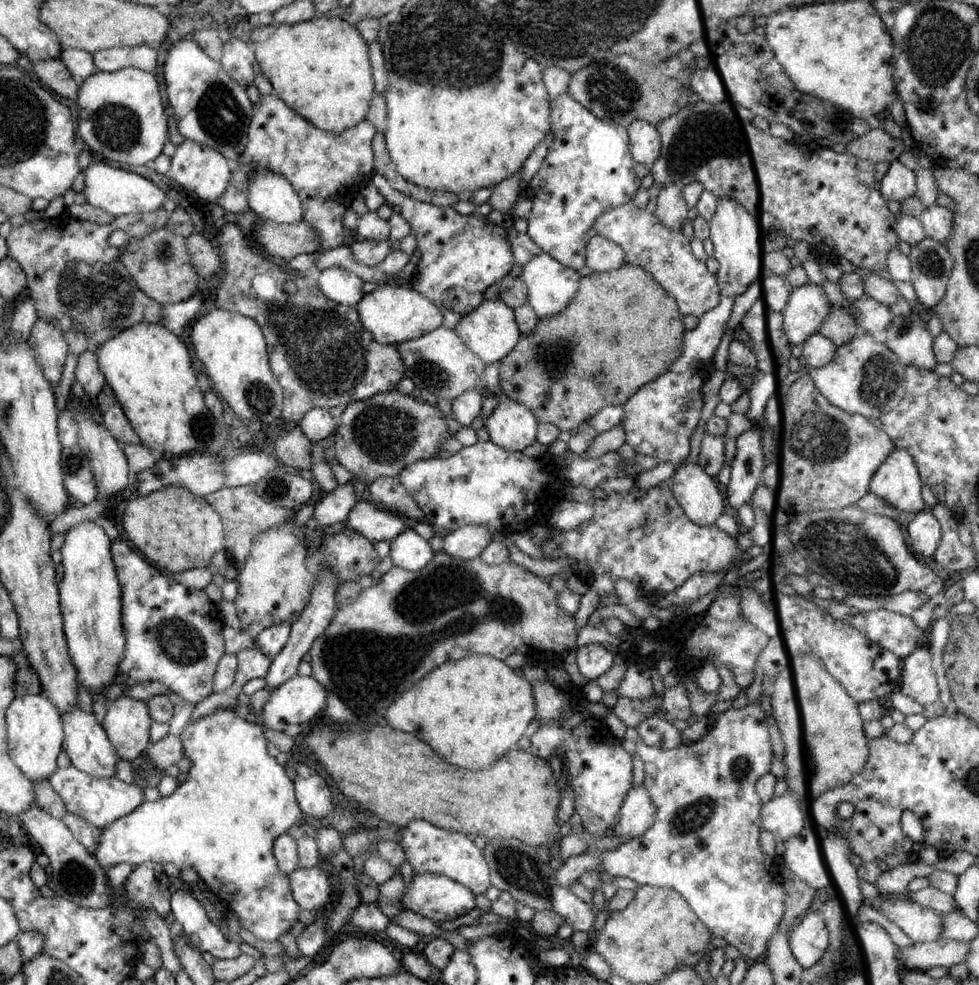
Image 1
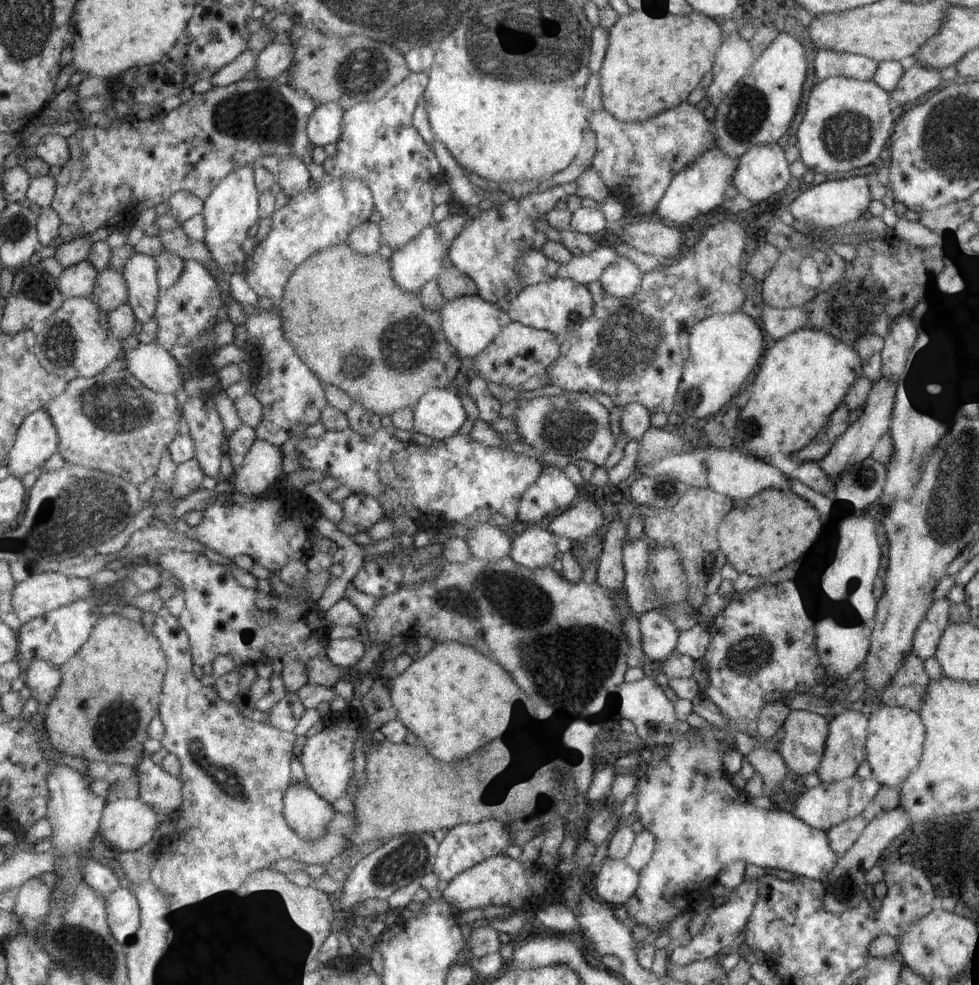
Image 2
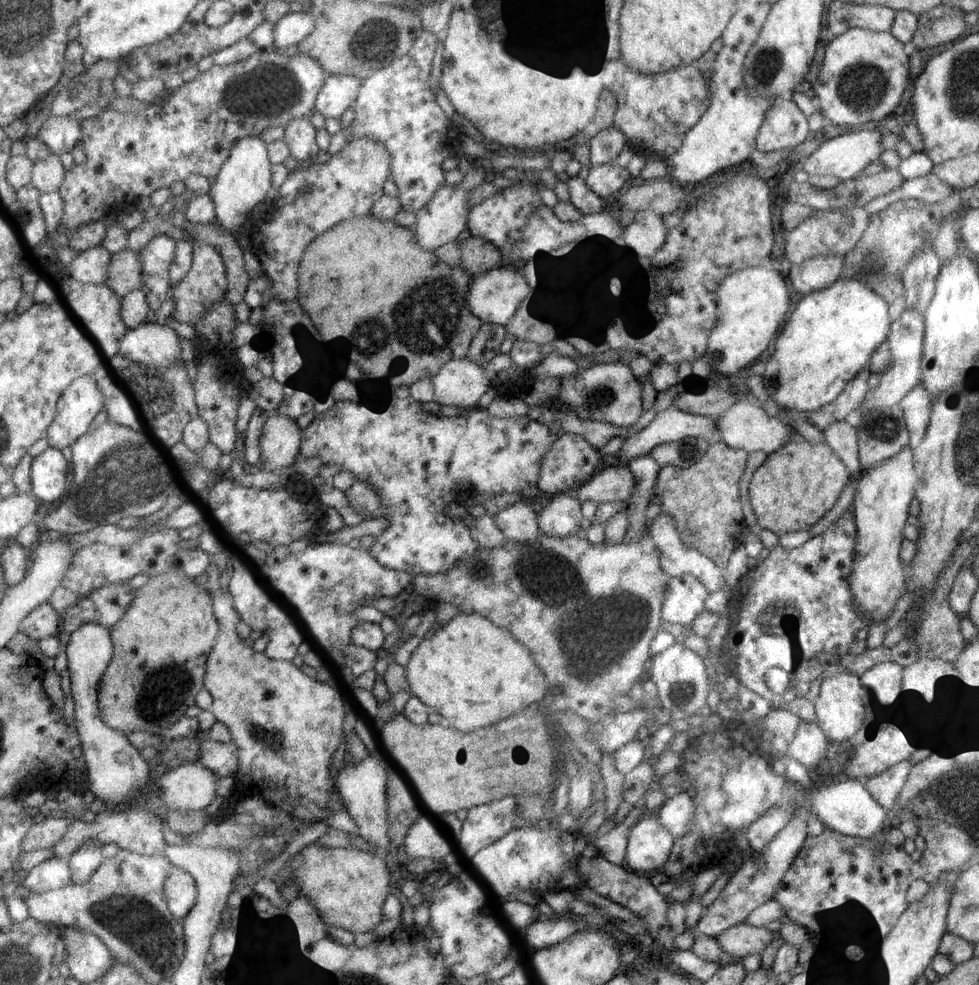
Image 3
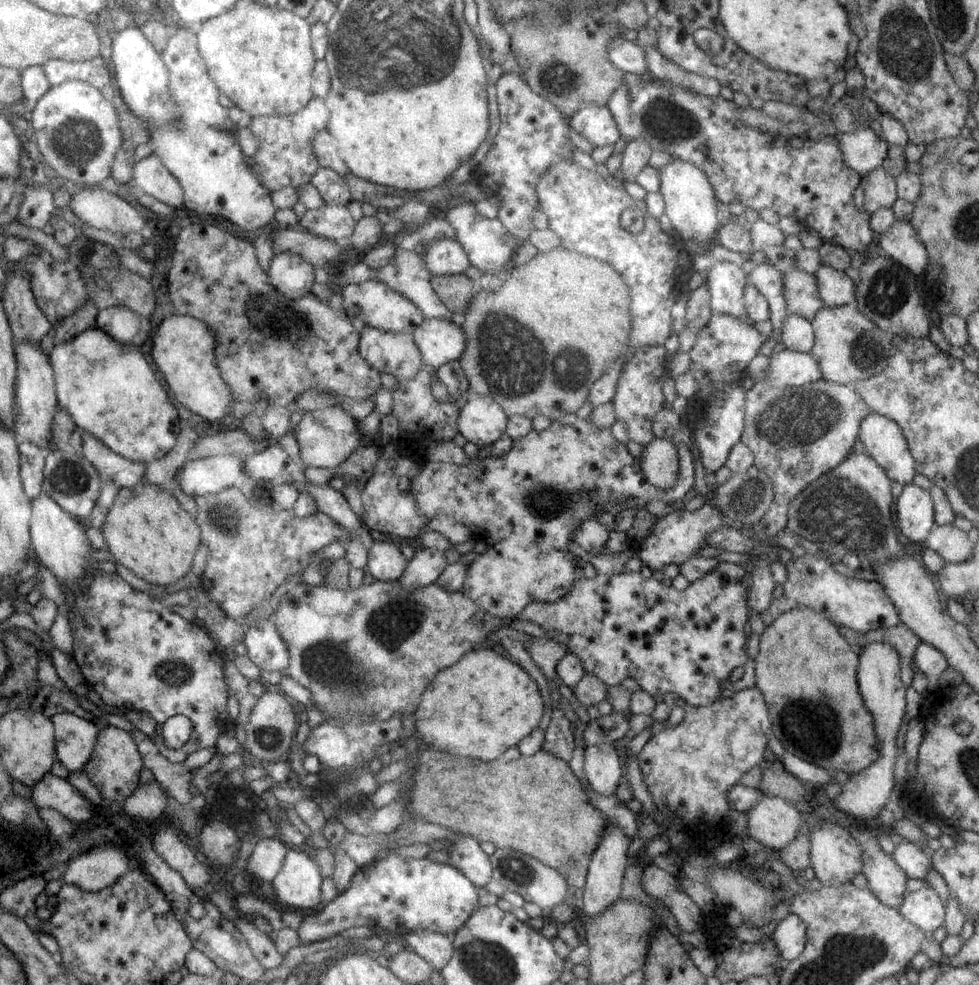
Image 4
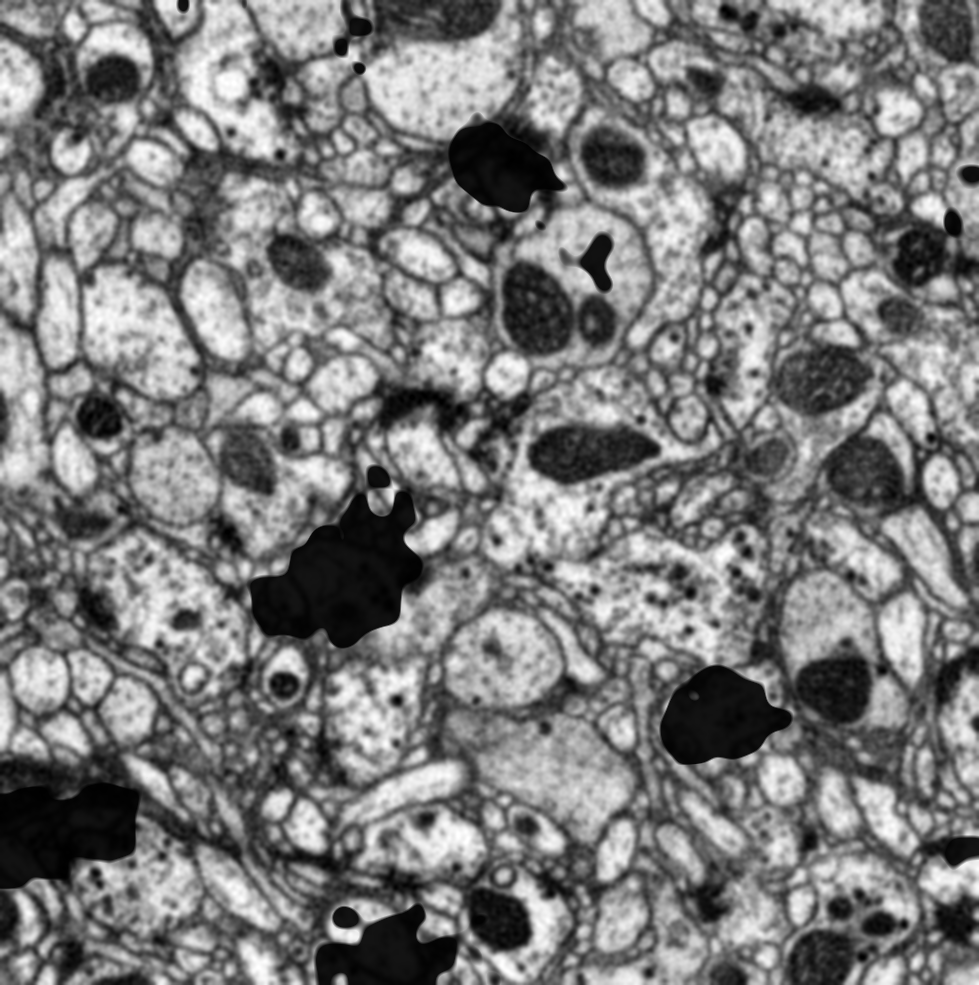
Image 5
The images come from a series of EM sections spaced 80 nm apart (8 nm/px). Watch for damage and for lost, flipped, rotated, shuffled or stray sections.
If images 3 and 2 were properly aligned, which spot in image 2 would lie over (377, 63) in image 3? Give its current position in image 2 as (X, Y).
(367, 89)

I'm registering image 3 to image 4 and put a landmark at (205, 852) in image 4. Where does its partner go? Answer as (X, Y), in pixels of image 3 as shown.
(751, 804)

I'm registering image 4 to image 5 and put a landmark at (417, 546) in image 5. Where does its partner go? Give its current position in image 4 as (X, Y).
(395, 593)

